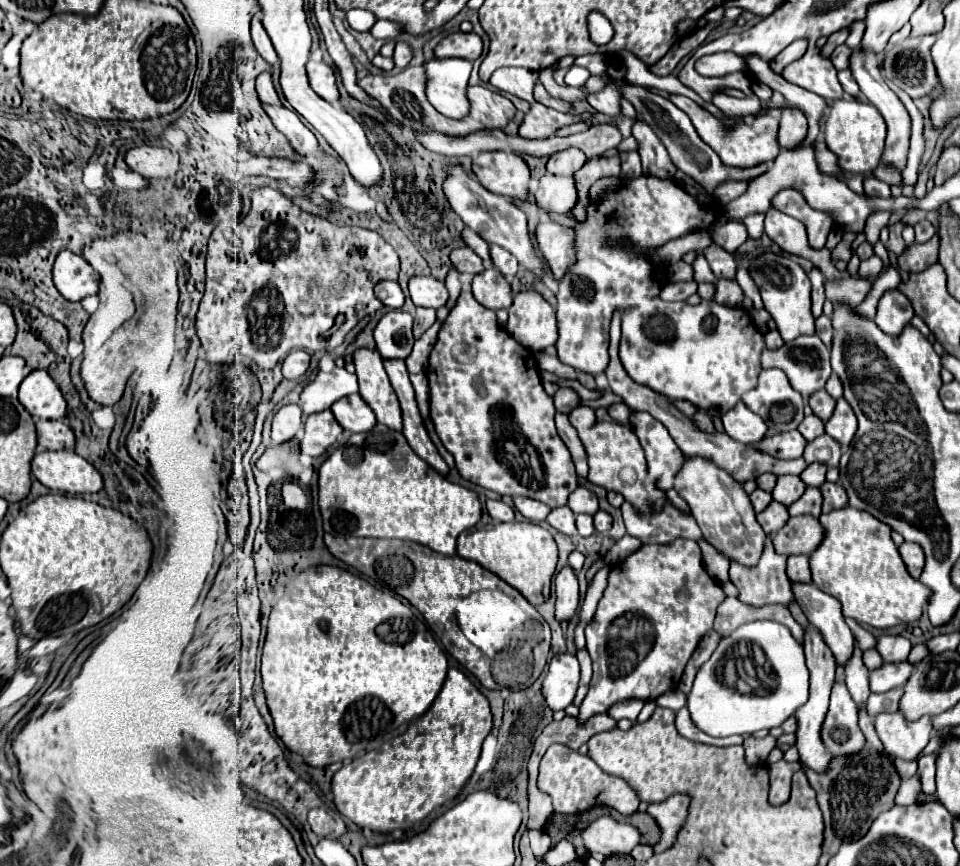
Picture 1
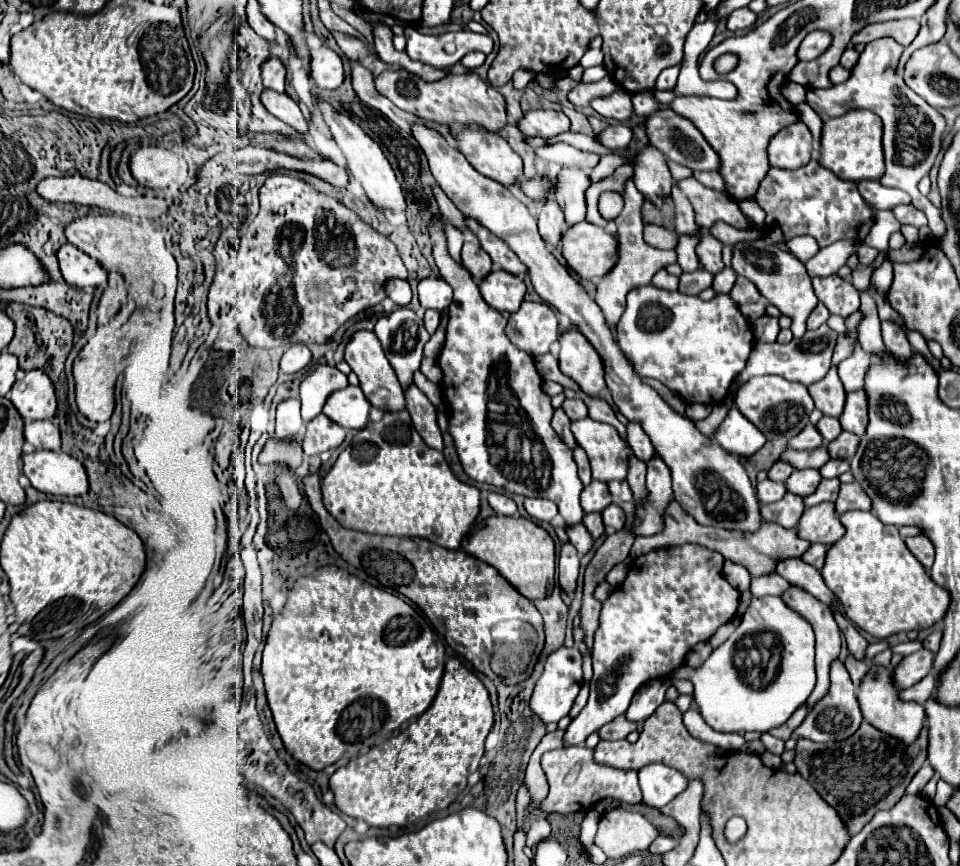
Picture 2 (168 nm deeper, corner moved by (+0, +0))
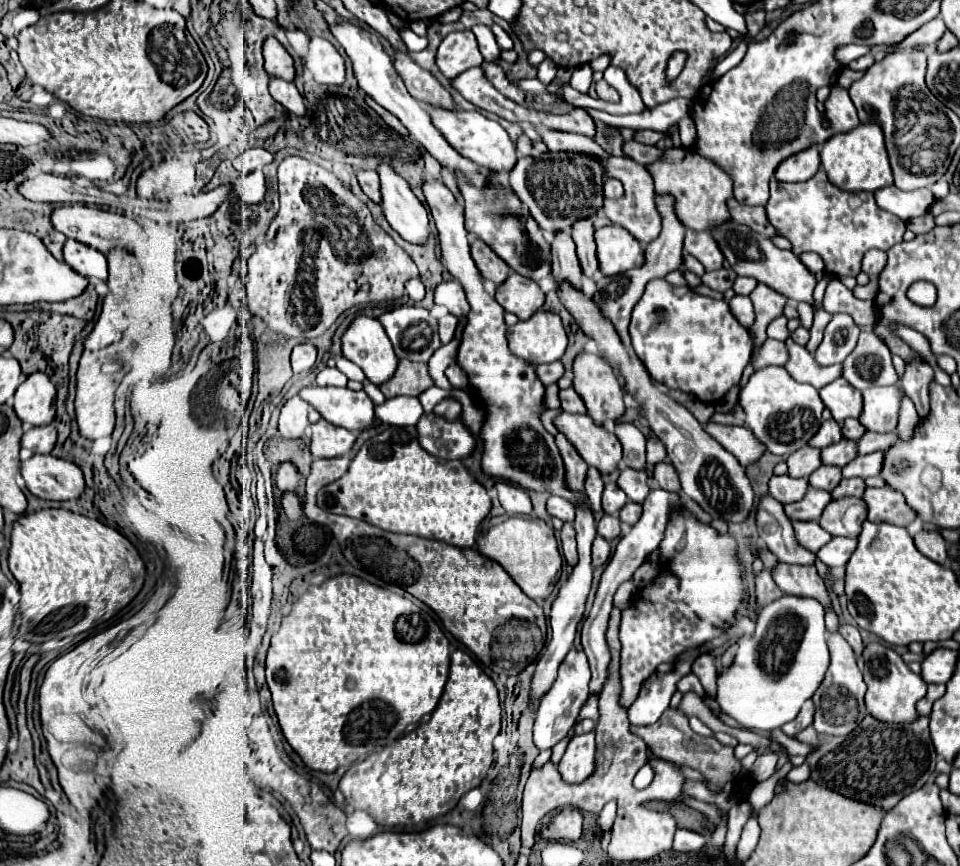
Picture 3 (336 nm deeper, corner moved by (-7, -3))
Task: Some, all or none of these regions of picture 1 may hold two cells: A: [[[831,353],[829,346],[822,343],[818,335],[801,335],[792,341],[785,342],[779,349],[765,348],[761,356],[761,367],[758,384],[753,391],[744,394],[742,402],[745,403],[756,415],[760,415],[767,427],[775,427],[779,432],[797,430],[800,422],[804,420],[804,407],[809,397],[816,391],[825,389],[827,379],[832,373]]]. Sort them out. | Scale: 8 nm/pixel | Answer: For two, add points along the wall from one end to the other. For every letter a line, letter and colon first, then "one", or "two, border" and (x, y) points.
A: two, border (763, 369), (770, 367), (779, 368), (787, 376), (791, 387), (805, 402)

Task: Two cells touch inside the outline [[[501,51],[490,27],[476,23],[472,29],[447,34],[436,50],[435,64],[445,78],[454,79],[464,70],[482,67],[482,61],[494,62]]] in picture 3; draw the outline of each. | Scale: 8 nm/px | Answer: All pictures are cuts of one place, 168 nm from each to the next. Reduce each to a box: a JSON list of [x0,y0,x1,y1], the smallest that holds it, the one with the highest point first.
[[472,23,501,62],[435,29,482,79]]

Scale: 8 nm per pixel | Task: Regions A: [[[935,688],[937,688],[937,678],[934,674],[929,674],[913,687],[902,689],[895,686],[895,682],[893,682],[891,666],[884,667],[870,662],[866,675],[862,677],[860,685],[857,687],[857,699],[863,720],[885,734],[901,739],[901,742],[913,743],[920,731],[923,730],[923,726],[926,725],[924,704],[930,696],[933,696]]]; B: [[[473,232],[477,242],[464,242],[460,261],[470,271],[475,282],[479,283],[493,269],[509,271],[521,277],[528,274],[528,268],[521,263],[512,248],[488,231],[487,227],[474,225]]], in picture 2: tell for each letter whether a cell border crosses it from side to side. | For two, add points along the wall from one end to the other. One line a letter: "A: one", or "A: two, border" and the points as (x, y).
A: two, border (902, 689), (900, 696), (903, 699), (910, 699), (923, 705)
B: two, border (478, 241), (478, 244), (488, 255), (494, 268)

